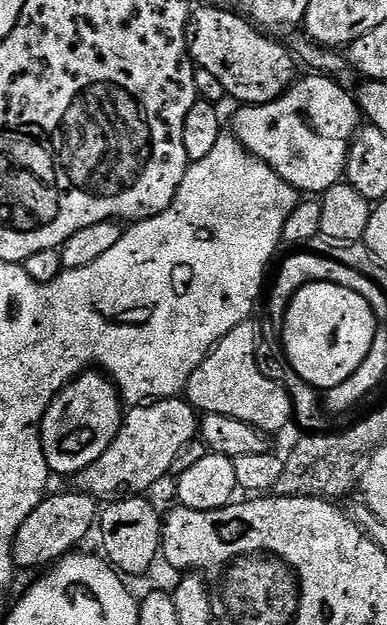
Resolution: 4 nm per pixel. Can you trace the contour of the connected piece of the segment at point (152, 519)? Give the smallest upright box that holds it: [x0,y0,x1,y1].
[100,497,162,576]

